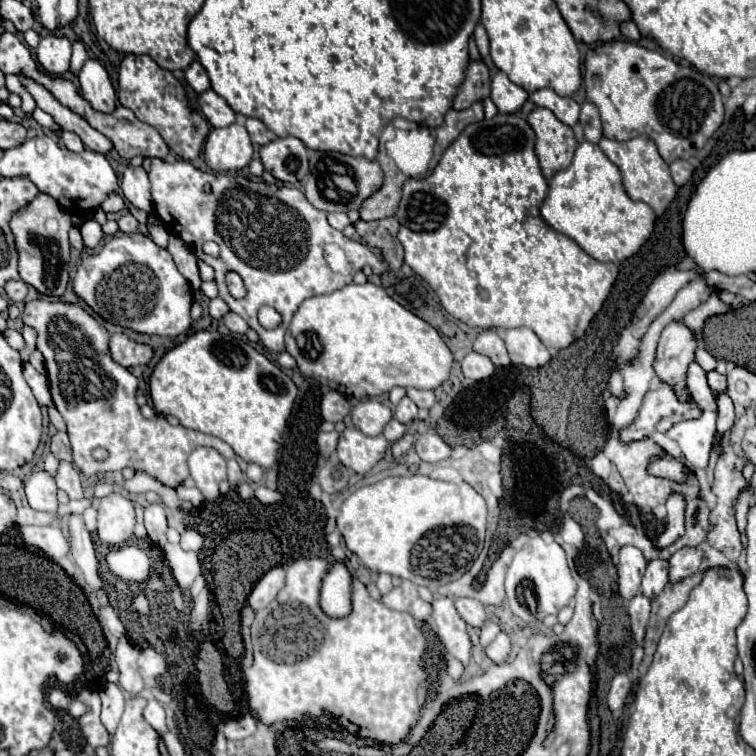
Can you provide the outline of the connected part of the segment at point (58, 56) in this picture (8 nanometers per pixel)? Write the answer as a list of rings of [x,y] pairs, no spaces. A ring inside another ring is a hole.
[[[49,35],[41,39],[37,47],[37,61],[39,65],[55,77],[61,77],[69,71],[69,61],[71,61],[71,43],[65,37],[55,37]]]

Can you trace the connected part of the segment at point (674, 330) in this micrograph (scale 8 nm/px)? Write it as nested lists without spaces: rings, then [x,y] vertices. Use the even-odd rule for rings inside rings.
[[[681,321],[669,323],[663,329],[657,345],[657,359],[653,363],[655,373],[659,375],[659,379],[675,387],[681,401],[691,397],[685,385],[685,373],[687,365],[693,363],[695,347],[697,345],[691,331]]]

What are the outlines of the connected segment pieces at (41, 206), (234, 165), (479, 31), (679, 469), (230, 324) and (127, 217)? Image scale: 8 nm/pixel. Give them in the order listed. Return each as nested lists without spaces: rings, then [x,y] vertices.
[[[39,195],[23,211],[11,219],[11,229],[15,233],[19,251],[19,275],[25,283],[35,287],[41,295],[61,297],[69,283],[69,237],[71,213],[63,209],[53,197]]]
[[[231,123],[223,129],[211,129],[203,153],[209,169],[239,171],[249,165],[253,157],[253,145],[243,125]]]
[[[477,23],[477,27],[475,27],[475,41],[477,41],[479,53],[481,53],[483,57],[489,57],[489,39],[487,39],[485,27],[483,27],[481,23]]]
[[[659,457],[659,459],[653,459],[651,461],[651,467],[649,467],[649,473],[653,475],[659,475],[659,477],[669,477],[669,479],[675,479],[675,481],[683,481],[685,475],[683,475],[683,461],[677,459],[677,457]]]
[[[231,311],[223,317],[223,321],[225,321],[225,327],[227,327],[229,331],[233,331],[233,333],[241,333],[241,335],[243,335],[243,333],[249,329],[249,325],[247,325],[237,313],[231,313]]]
[[[123,213],[117,219],[117,225],[119,225],[121,233],[135,233],[137,231],[137,219],[131,213]]]

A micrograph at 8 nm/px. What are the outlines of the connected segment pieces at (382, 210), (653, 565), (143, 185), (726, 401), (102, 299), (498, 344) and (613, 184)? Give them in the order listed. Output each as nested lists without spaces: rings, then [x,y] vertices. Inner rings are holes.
[[[379,151],[377,157],[381,169],[383,169],[383,185],[377,193],[373,193],[367,201],[363,201],[359,215],[363,221],[373,221],[373,219],[385,219],[395,215],[399,199],[401,199],[401,187],[403,187],[403,173],[397,169],[397,165],[391,161],[391,157],[383,151]]]
[[[653,559],[647,565],[647,571],[643,575],[643,595],[649,599],[655,599],[663,587],[669,581],[669,565],[667,559]]]
[[[127,165],[125,173],[123,173],[121,189],[123,189],[123,197],[131,205],[135,205],[137,209],[141,209],[145,213],[153,211],[153,201],[149,195],[149,177],[147,177],[147,171],[143,167]]]
[[[727,393],[719,395],[719,417],[717,417],[717,433],[727,433],[731,427],[733,427],[733,419],[735,419],[735,413],[733,413],[733,401],[729,399]]]
[[[135,233],[135,241],[131,241],[133,239],[133,235],[115,235],[115,237],[111,237],[103,247],[105,247],[105,251],[101,251],[99,255],[93,255],[91,257],[91,263],[89,265],[81,265],[79,269],[77,269],[77,275],[73,277],[73,291],[75,291],[75,295],[77,297],[81,297],[95,313],[99,313],[105,321],[109,321],[109,323],[113,323],[113,325],[121,325],[121,327],[125,327],[125,329],[133,329],[133,331],[137,331],[137,333],[145,333],[145,335],[161,335],[161,337],[177,337],[177,335],[181,335],[181,333],[185,333],[189,327],[191,327],[191,315],[189,315],[189,311],[191,311],[191,303],[193,303],[193,293],[191,293],[191,287],[189,287],[189,281],[177,271],[177,267],[175,267],[175,263],[173,263],[173,257],[169,255],[169,251],[167,249],[161,249],[161,247],[157,247],[147,235],[143,235],[143,233]],[[119,267],[123,267],[123,273],[113,273],[113,271],[117,271]]]
[[[489,329],[489,331],[481,331],[473,343],[473,349],[481,355],[487,355],[495,365],[503,365],[507,367],[511,363],[509,355],[507,355],[507,349],[505,349],[505,343],[503,339],[497,335],[497,331]]]
[[[581,143],[575,149],[573,163],[555,173],[549,181],[549,193],[541,207],[545,223],[571,237],[587,255],[597,261],[613,261],[621,265],[635,255],[641,245],[651,237],[655,213],[647,203],[631,201],[621,185],[619,169],[595,143]]]

